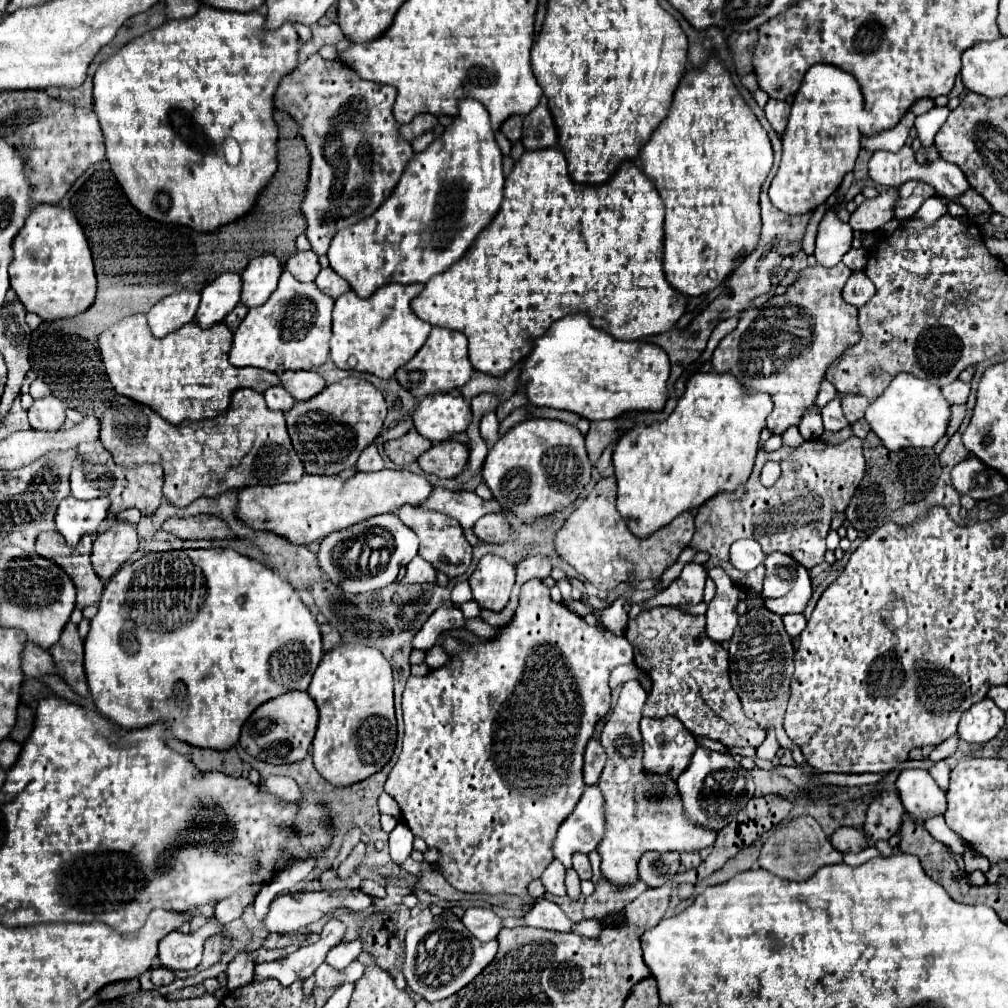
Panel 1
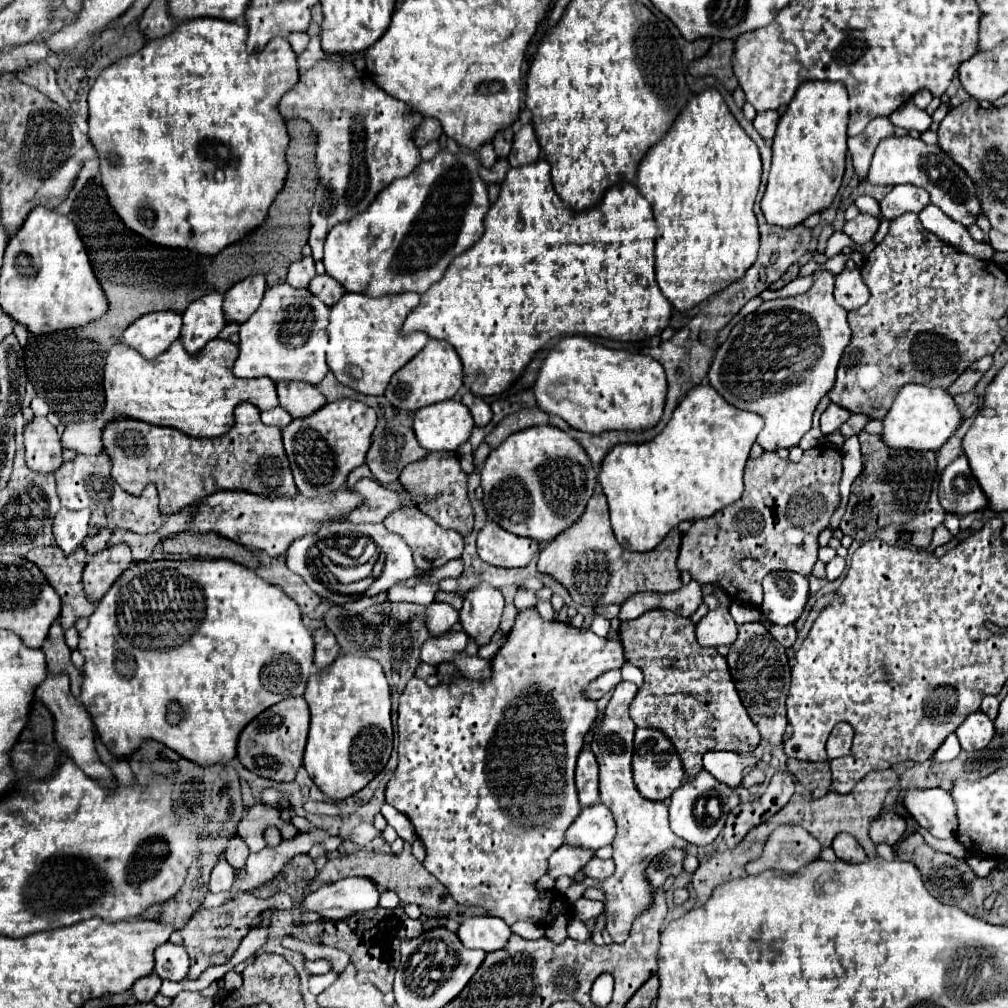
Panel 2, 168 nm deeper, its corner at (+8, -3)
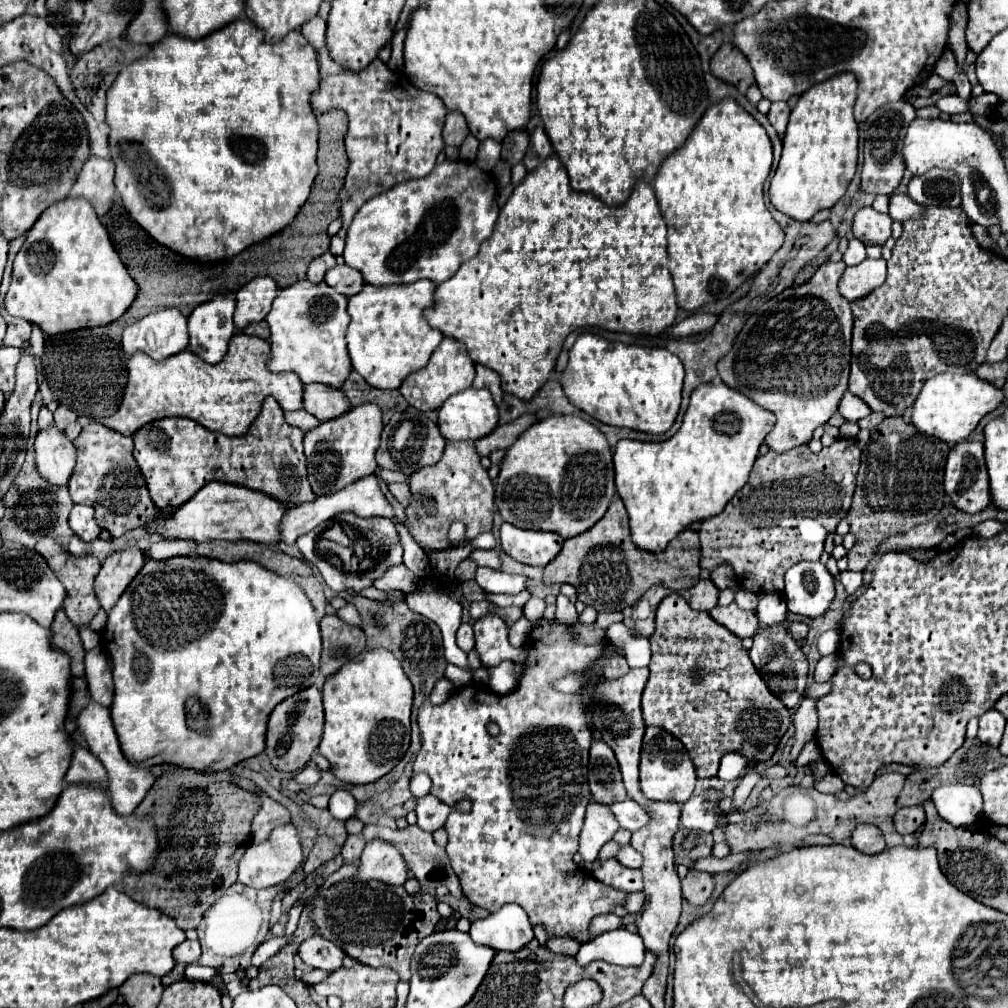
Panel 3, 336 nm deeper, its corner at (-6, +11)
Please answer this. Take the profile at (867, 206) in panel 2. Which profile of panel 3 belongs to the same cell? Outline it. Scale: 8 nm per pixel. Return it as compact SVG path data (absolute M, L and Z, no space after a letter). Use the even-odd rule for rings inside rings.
M892 195L890 197L890 207L888 213L892 219L896 221L906 221L910 217L918 217L922 211L922 207L918 203L914 203L908 195Z

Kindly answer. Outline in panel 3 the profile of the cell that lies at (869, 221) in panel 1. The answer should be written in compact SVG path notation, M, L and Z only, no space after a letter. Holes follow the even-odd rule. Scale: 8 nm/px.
M862 207L854 217L854 237L882 245L890 237L892 219L888 213L878 213L874 207Z

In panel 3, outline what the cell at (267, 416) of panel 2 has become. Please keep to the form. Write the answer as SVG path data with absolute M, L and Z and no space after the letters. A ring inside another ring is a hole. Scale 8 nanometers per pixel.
M298 409L298 411L284 411L284 419L288 421L288 425L300 427L302 431L308 431L312 427L316 427L320 421L316 417L312 417L306 409Z

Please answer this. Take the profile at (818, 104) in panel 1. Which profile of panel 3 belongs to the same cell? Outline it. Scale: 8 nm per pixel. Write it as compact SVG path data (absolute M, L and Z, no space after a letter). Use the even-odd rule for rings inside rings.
M838 73L804 91L792 109L782 139L782 159L768 189L772 205L788 217L810 221L816 211L828 209L844 197L858 159L858 125L852 115L856 89L858 81L852 73Z

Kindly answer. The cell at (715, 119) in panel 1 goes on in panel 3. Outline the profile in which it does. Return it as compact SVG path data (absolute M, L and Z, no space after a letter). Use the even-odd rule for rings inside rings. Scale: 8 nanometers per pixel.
M724 97L708 107L684 145L662 161L652 187L668 225L668 269L682 309L692 311L728 297L780 249L784 231L764 203L764 181L768 179L770 169L772 143L766 129L732 97Z

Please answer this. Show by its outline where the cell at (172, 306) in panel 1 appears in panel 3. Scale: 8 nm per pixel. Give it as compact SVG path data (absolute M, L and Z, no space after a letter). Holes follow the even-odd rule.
M164 309L128 325L122 335L126 353L144 351L154 361L166 359L188 347L188 319L178 309Z

